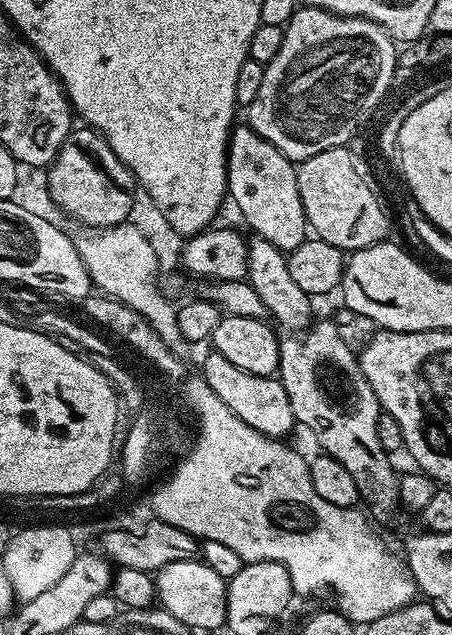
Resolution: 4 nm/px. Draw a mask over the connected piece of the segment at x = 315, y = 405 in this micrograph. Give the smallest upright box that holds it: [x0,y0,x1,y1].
[278,320,402,523]

